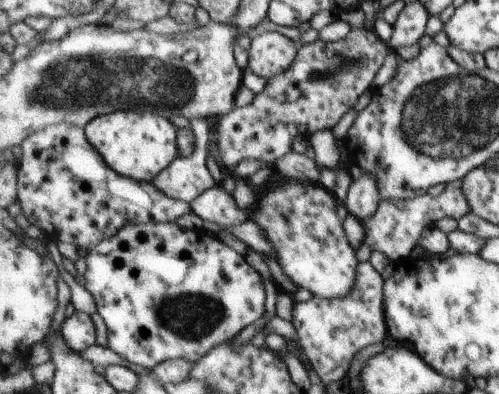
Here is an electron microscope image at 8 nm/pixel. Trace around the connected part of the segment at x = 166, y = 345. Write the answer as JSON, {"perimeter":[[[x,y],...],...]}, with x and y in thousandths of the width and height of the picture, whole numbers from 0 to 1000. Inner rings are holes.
{"perimeter":[[[303,563],[297,569],[261,569],[246,574],[244,584],[224,604],[200,614],[194,627],[180,629],[170,655],[174,688],[168,693],[170,734],[182,744],[196,784],[196,794],[212,815],[216,830],[216,878],[224,891],[248,906],[261,921],[283,926],[307,942],[331,914],[369,911],[395,921],[407,911],[429,881],[463,868],[491,830],[507,825],[531,799],[531,759],[535,739],[527,736],[523,698],[511,678],[495,670],[491,650],[483,647],[471,629],[447,617],[439,596],[423,599],[403,584],[367,584],[351,563]]]}

